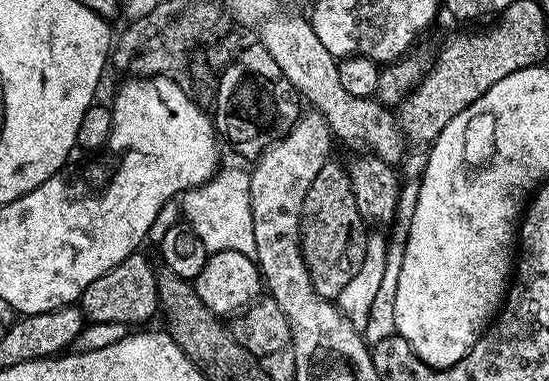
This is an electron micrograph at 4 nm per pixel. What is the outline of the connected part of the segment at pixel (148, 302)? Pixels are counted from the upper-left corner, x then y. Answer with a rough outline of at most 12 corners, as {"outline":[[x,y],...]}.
{"outline":[[125,257],[83,290],[92,323],[143,323],[159,311],[156,268]]}

